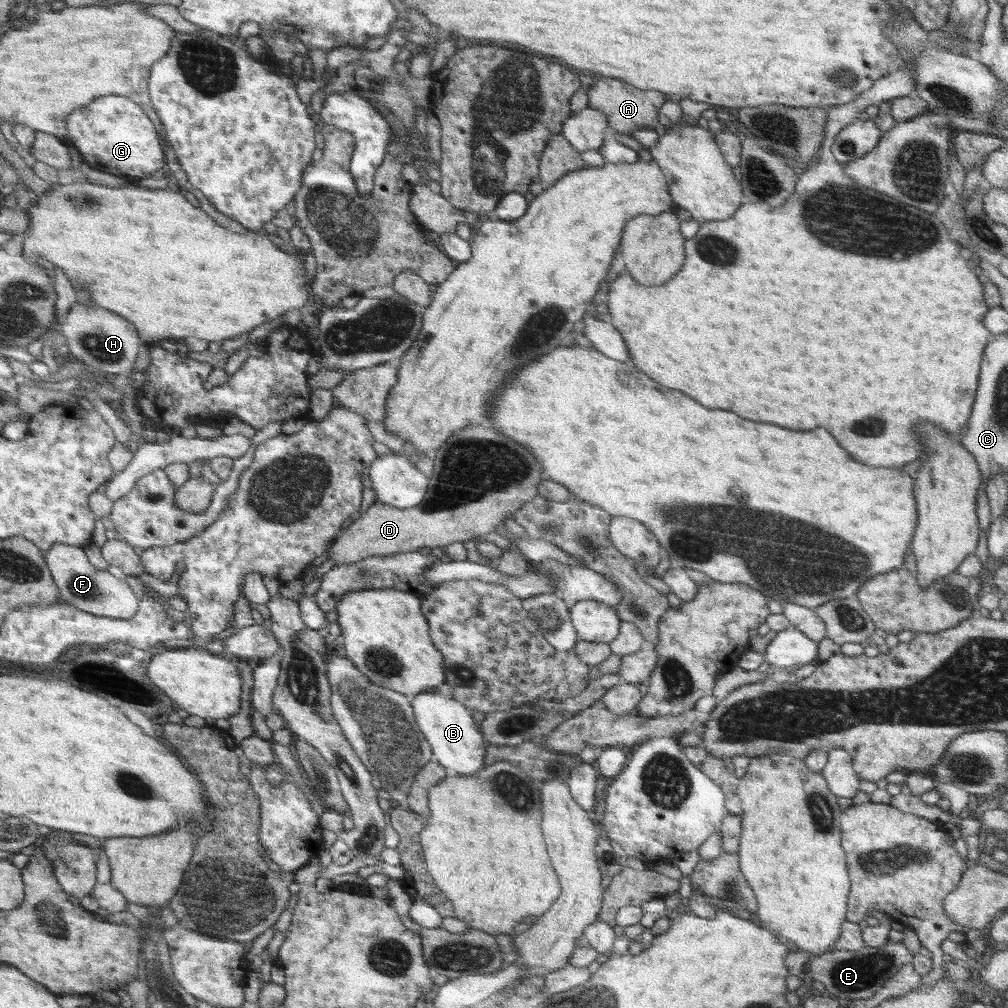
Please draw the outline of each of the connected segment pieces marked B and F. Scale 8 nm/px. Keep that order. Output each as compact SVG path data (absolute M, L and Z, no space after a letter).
M432 688L428 692L420 692L411 697L414 705L416 724L431 745L434 756L431 760L440 763L450 770L455 770L459 775L472 775L484 766L484 754L486 744L480 730L476 728L472 716L464 708L460 701L453 698L445 698L438 692L438 688Z
M59 543L46 552L46 560L60 585L61 598L72 606L96 613L98 616L109 616L122 620L134 618L141 608L141 600L127 579L116 578L107 570L98 570L82 547Z

